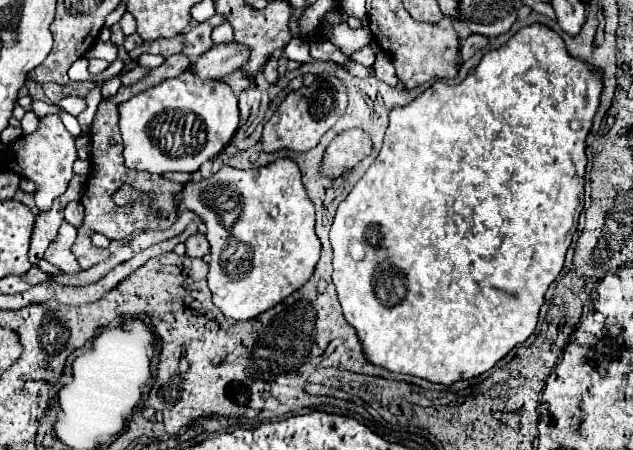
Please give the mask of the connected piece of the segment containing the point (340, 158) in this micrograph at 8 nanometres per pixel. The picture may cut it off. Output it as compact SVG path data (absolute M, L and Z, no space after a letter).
M357 128L343 130L333 138L333 142L325 150L321 162L321 176L335 180L345 172L353 170L369 154L371 154L371 138L367 132Z

